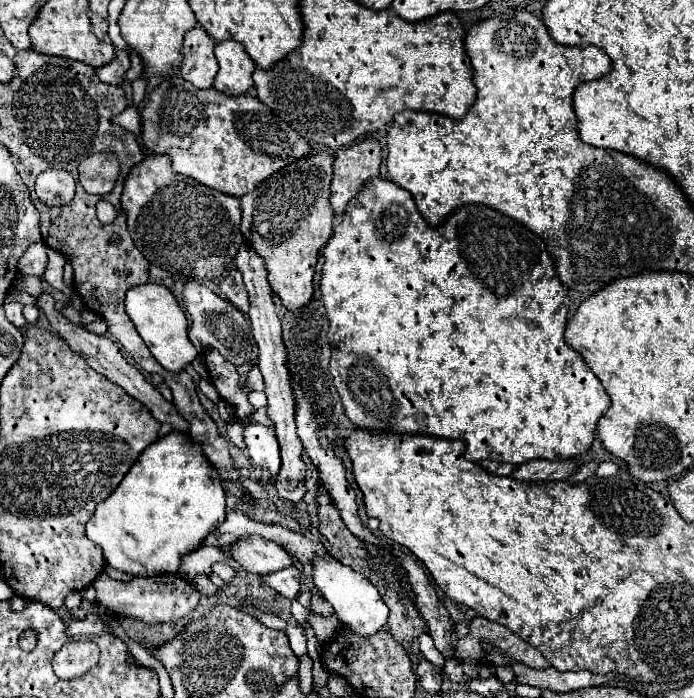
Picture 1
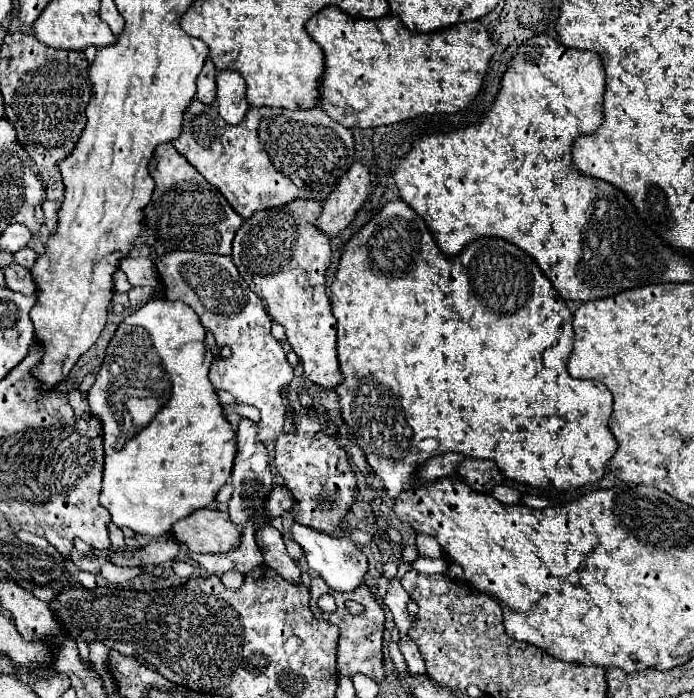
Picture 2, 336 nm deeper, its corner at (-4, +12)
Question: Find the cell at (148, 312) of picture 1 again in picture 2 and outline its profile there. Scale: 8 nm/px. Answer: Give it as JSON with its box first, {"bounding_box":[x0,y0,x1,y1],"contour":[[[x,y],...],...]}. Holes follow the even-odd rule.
{"bounding_box":[88,298,238,536],"contour":[[[156,298],[156,300],[150,300],[146,302],[140,310],[136,310],[134,314],[126,316],[122,320],[122,324],[116,328],[114,336],[110,338],[108,342],[108,348],[106,348],[106,356],[104,356],[104,362],[100,366],[100,370],[96,372],[96,382],[92,384],[92,388],[88,390],[88,406],[90,406],[90,414],[92,416],[98,416],[98,420],[102,420],[102,442],[104,442],[104,478],[102,478],[102,492],[100,492],[100,502],[102,506],[110,512],[112,516],[112,522],[118,526],[118,528],[132,528],[136,534],[144,534],[144,536],[162,536],[162,534],[170,534],[172,530],[172,524],[180,518],[186,518],[188,514],[192,514],[194,510],[198,508],[206,508],[214,502],[214,496],[216,492],[226,484],[226,480],[230,478],[230,472],[232,472],[232,460],[236,456],[236,442],[238,442],[238,436],[236,436],[236,430],[232,428],[232,424],[226,420],[224,416],[224,410],[220,406],[220,400],[218,400],[218,394],[214,390],[214,386],[210,384],[208,380],[208,370],[210,370],[210,364],[212,364],[212,354],[208,354],[208,362],[206,362],[206,330],[198,318],[198,314],[186,306],[184,302],[170,302],[170,300],[164,300],[164,298]],[[130,396],[136,396],[136,398],[156,398],[160,400],[160,410],[156,412],[156,416],[150,420],[148,426],[144,428],[138,428],[132,418],[128,416],[128,408],[126,408],[126,398]]]}

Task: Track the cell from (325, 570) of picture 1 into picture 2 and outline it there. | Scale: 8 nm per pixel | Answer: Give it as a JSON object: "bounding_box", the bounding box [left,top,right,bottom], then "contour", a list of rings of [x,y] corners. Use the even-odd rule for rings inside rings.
{"bounding_box":[292,524,368,592],"contour":[[[302,524],[292,526],[292,538],[294,538],[294,542],[300,544],[300,548],[308,560],[308,566],[312,570],[316,570],[330,584],[332,590],[350,592],[352,588],[356,588],[358,584],[364,582],[364,574],[368,572],[368,560],[366,560],[366,554],[354,546],[352,538],[348,538],[348,536],[346,538],[334,538],[330,534],[310,530]]]}

